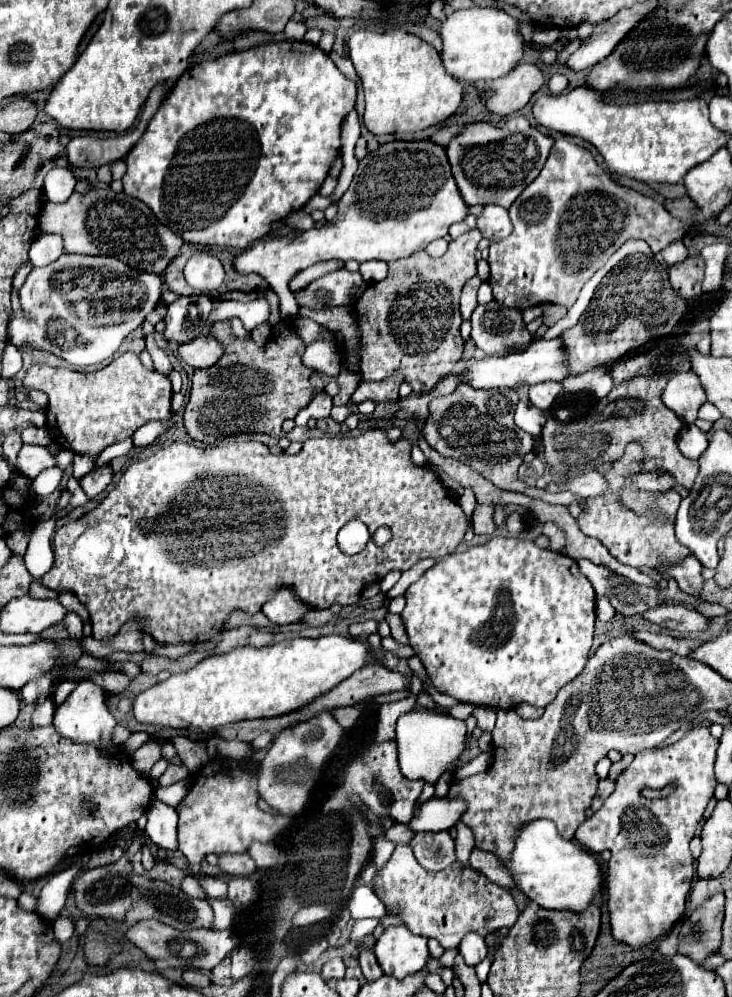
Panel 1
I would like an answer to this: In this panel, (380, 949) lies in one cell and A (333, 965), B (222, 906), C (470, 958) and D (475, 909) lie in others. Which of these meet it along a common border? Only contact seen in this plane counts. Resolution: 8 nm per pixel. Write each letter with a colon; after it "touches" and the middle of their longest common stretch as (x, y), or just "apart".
A: apart
B: apart
C: apart
D: touches (415, 932)

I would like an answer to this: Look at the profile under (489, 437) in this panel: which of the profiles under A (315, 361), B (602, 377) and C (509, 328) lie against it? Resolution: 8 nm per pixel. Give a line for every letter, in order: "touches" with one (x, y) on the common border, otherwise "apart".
A: apart
B: apart
C: apart

